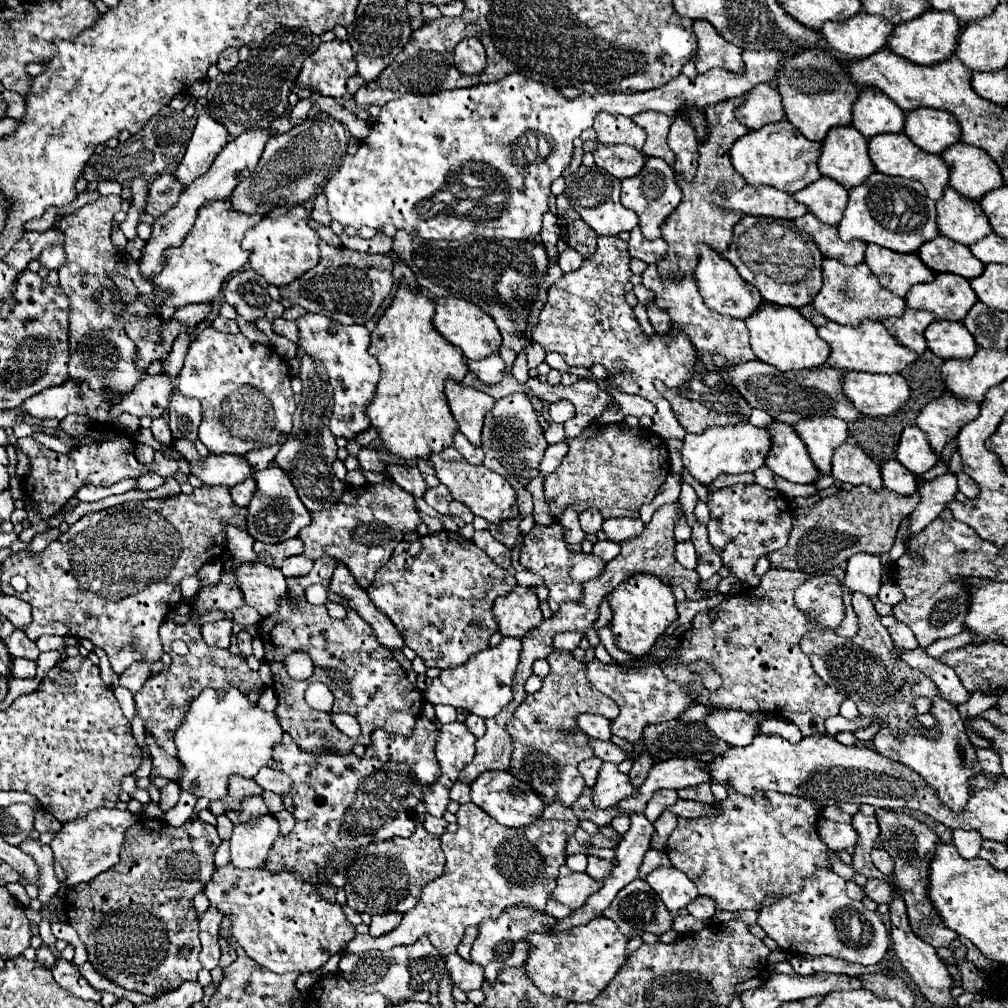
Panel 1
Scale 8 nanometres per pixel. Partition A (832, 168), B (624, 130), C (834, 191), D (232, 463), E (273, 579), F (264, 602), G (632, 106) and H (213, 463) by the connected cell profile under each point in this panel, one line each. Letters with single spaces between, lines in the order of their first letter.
A
B
C
D H
E F
G

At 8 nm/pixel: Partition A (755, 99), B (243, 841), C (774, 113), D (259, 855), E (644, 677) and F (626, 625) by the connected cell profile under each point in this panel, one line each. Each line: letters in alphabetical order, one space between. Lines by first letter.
A C
B D
E
F

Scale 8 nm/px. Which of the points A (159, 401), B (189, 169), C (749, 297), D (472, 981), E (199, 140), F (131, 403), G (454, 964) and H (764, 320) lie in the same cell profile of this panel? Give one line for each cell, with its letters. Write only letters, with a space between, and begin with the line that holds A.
A F
B E
C
D G
H

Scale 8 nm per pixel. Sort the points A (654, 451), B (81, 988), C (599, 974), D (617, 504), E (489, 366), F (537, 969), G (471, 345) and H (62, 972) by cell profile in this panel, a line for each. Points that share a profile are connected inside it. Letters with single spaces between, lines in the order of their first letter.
A D
B H
C F
E
G

